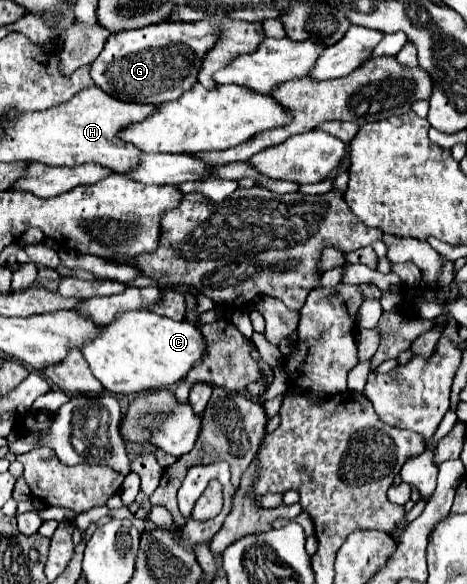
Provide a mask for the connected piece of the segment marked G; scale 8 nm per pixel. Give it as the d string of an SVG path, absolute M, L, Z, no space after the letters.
M206 18L200 22L162 22L138 30L110 34L104 50L94 60L90 76L98 88L124 102L162 104L178 100L198 82L202 58L218 42L218 20Z

